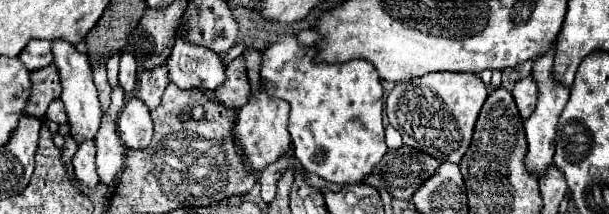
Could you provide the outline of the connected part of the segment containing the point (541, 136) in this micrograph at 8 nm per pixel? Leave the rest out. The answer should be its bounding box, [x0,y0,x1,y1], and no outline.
[525,46,569,178]

